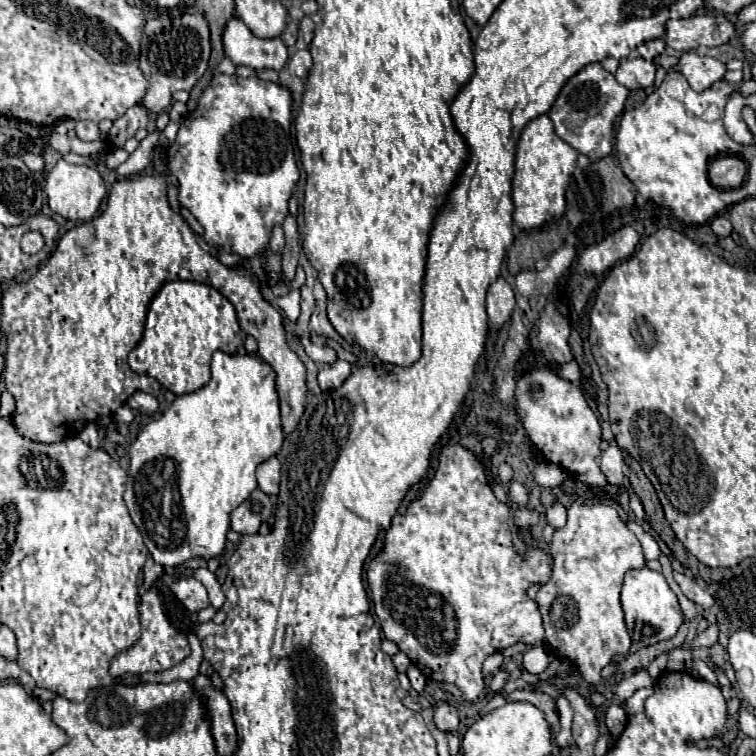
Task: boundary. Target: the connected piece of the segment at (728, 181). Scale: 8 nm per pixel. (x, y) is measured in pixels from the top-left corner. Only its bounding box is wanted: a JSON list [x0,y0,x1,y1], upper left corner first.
[709,155,747,185]

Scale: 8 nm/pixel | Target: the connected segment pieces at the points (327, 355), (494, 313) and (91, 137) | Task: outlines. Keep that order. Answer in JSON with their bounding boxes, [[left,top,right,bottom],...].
[[301,337,337,365],[487,279,515,327],[75,121,101,141]]

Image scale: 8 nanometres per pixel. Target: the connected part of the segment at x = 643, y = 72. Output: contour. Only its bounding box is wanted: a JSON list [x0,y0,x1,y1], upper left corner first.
[615,59,655,89]

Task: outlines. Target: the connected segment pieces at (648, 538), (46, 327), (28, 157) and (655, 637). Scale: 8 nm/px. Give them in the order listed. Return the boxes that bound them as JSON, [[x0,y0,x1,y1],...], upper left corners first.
[[625,521,661,561],[1,175,307,443],[23,153,45,171],[621,567,685,647]]

